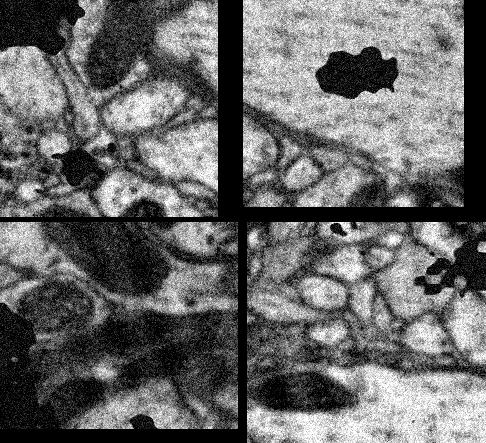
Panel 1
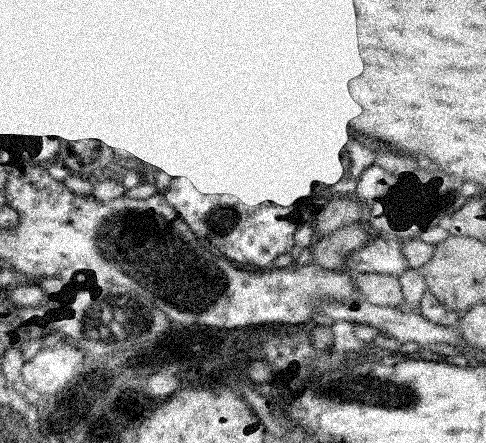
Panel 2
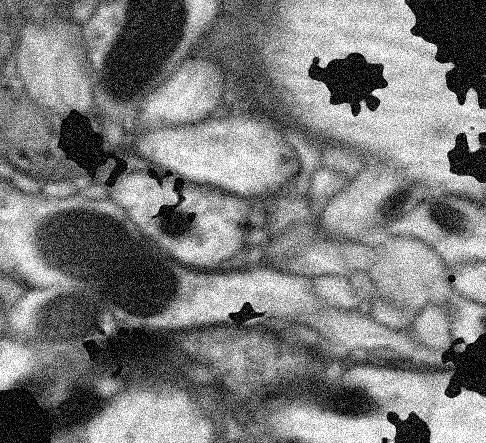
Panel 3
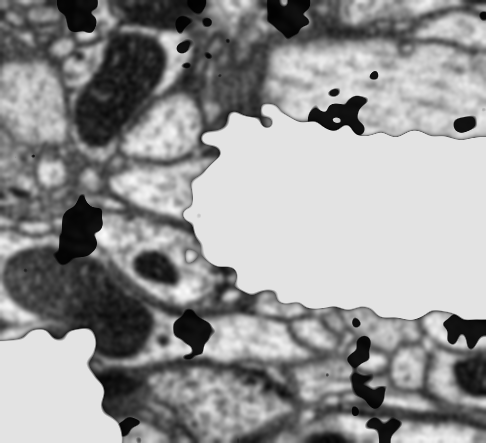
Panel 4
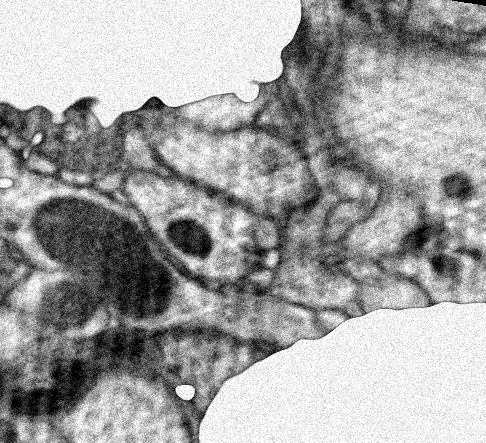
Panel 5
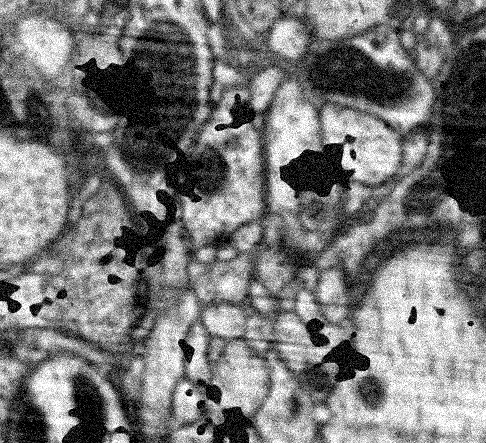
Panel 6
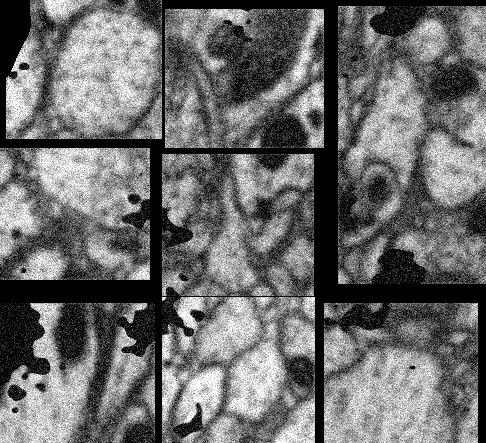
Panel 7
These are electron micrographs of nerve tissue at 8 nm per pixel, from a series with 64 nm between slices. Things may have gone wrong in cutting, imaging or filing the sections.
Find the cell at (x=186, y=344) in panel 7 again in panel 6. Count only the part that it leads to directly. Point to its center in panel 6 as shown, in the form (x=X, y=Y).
(x=196, y=368)

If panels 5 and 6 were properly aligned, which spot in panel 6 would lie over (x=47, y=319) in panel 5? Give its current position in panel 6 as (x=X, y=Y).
(x=75, y=76)

